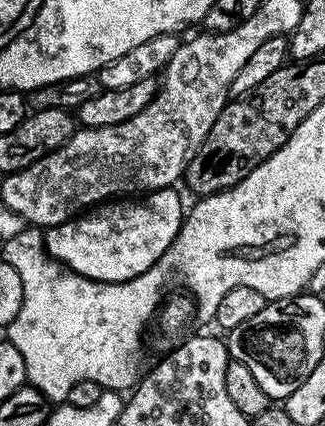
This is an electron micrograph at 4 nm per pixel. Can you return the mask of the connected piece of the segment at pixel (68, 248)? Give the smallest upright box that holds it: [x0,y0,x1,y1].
[44,188,184,282]

